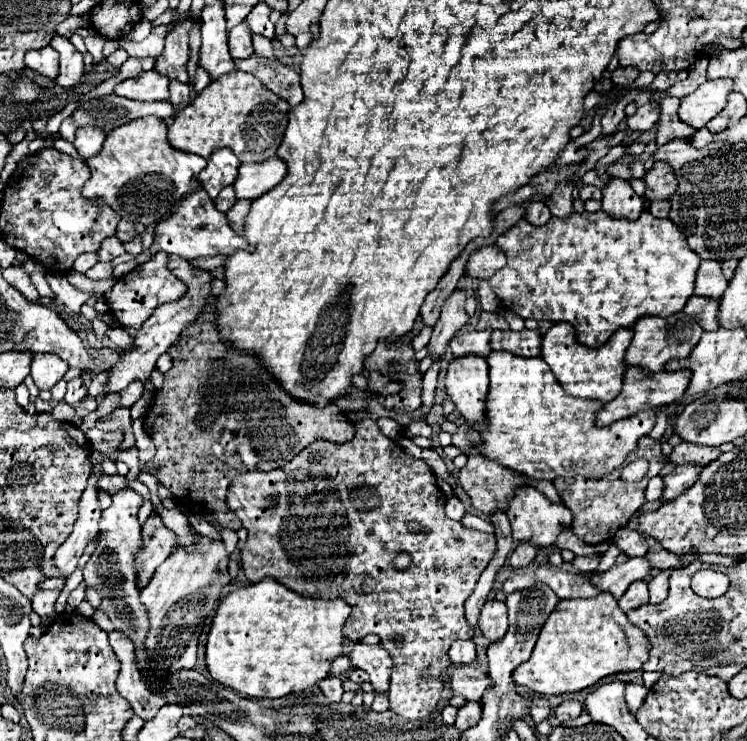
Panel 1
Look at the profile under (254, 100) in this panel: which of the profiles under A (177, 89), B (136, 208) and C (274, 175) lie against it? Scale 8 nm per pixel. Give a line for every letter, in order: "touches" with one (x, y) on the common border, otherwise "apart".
A: touches (183, 107)
B: touches (178, 148)
C: touches (258, 161)

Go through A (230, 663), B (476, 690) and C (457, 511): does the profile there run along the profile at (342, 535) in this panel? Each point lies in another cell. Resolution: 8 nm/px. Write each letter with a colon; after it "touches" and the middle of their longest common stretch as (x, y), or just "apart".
A: touches (311, 596)
B: touches (446, 674)
C: touches (447, 515)

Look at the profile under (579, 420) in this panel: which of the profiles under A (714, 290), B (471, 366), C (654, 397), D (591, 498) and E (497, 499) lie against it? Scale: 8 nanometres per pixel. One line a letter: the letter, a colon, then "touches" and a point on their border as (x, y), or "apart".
A: apart
B: touches (487, 394)
C: touches (624, 418)
D: touches (577, 475)
E: touches (497, 460)

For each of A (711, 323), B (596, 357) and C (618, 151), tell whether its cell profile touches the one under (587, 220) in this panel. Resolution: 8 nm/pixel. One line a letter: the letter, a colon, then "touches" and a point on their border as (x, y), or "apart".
A: touches (687, 301)
B: touches (586, 344)
C: apart

